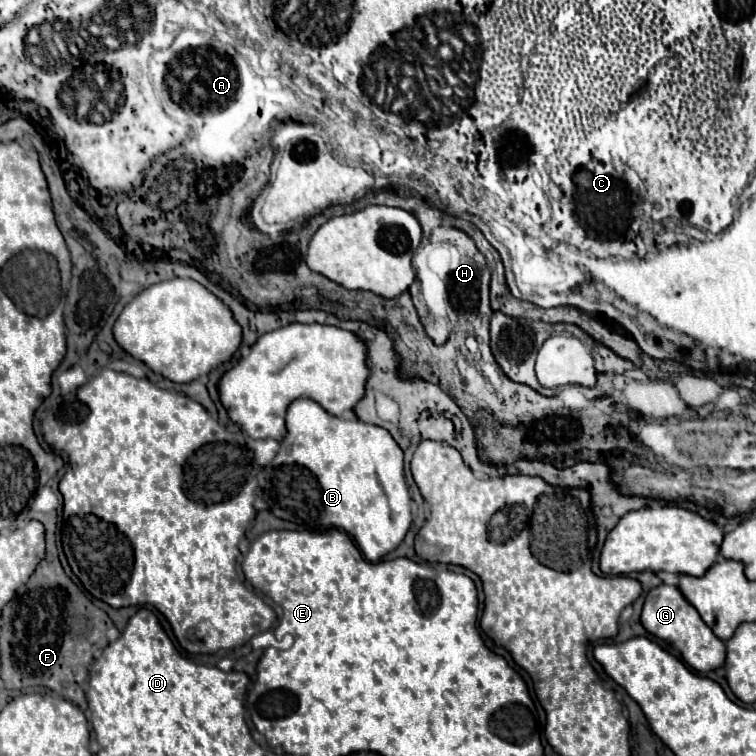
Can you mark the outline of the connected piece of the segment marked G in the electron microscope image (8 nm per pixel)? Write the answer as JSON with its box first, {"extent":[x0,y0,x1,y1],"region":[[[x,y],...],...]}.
{"extent":[640,585,726,673],"region":[[[658,585],[654,587],[644,601],[644,609],[642,609],[642,617],[640,617],[644,629],[648,633],[652,633],[658,639],[664,639],[668,643],[672,643],[678,653],[682,655],[682,659],[700,673],[712,671],[722,667],[724,657],[726,657],[726,649],[724,643],[710,631],[710,627],[700,619],[698,611],[684,599],[684,595],[678,591],[678,587],[672,585]]]}

